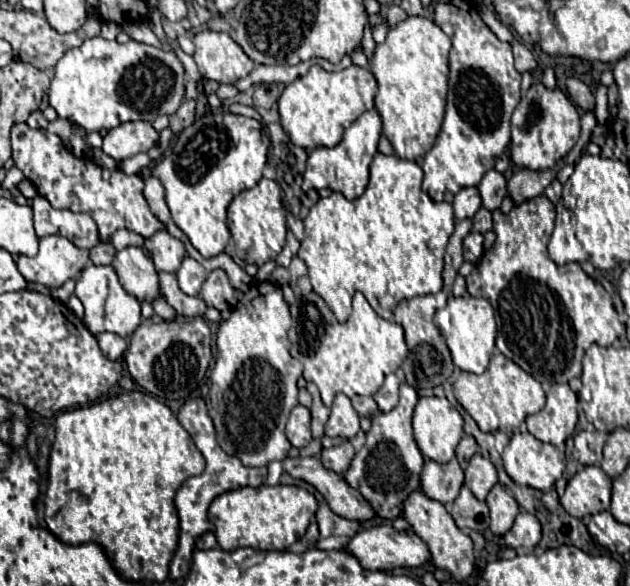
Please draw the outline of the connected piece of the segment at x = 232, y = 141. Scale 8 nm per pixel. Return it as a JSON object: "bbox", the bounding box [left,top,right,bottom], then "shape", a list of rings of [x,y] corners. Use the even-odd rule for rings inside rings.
{"bbox":[141,109,269,257],"shape":[[[209,109],[193,125],[181,131],[175,149],[155,169],[143,169],[141,175],[155,175],[165,187],[167,207],[175,225],[189,237],[203,257],[223,253],[231,233],[227,227],[227,205],[243,189],[259,183],[269,155],[269,135],[265,127],[251,117],[233,115],[223,109]]]}

